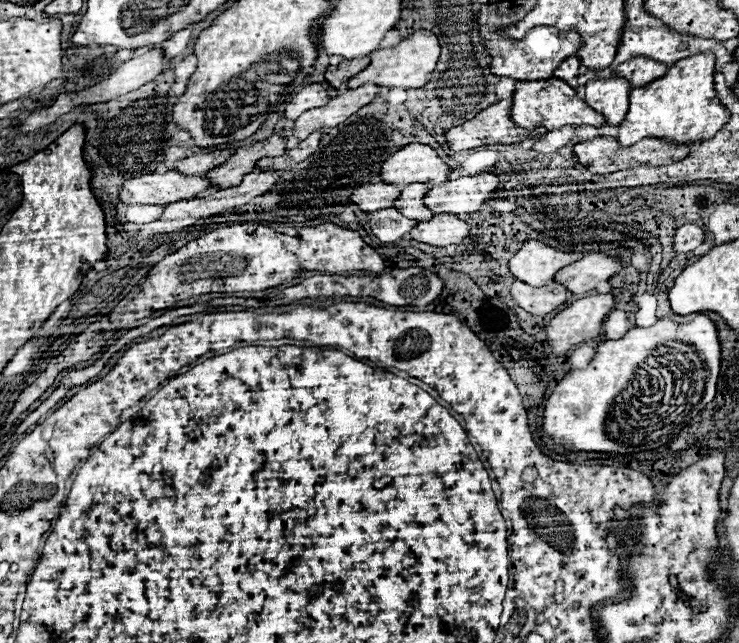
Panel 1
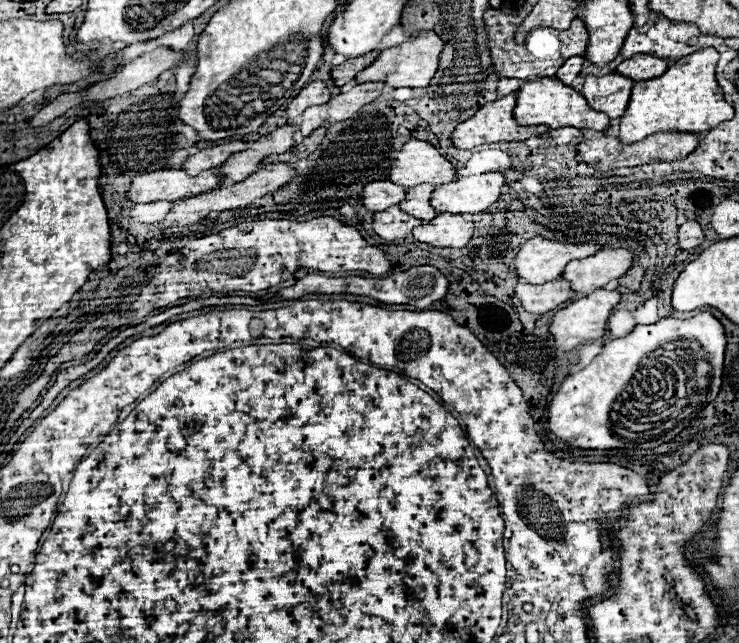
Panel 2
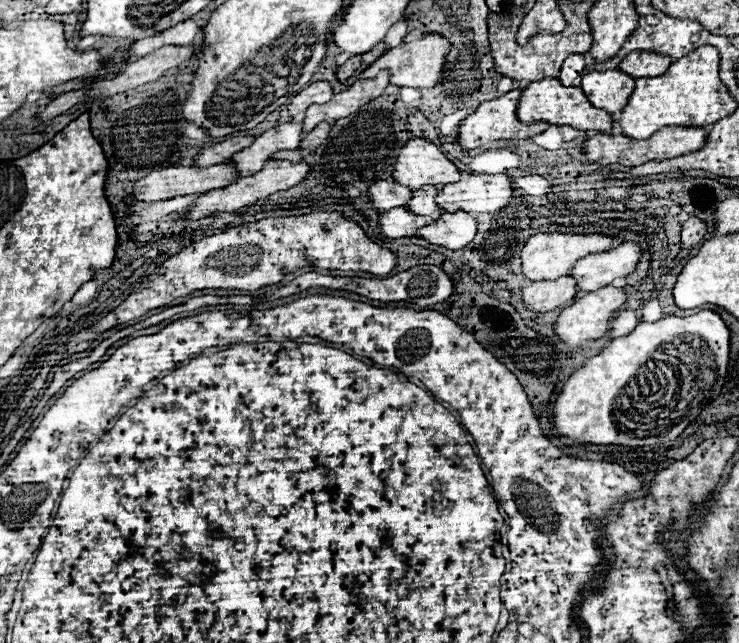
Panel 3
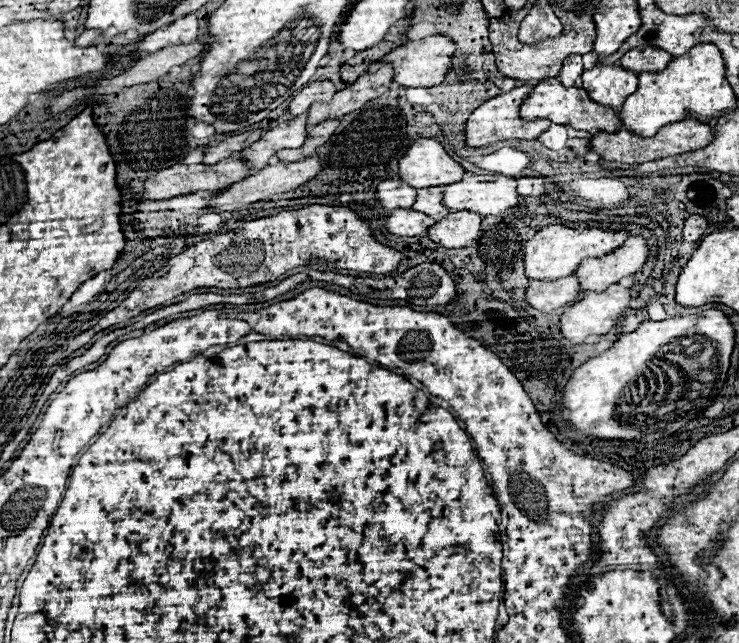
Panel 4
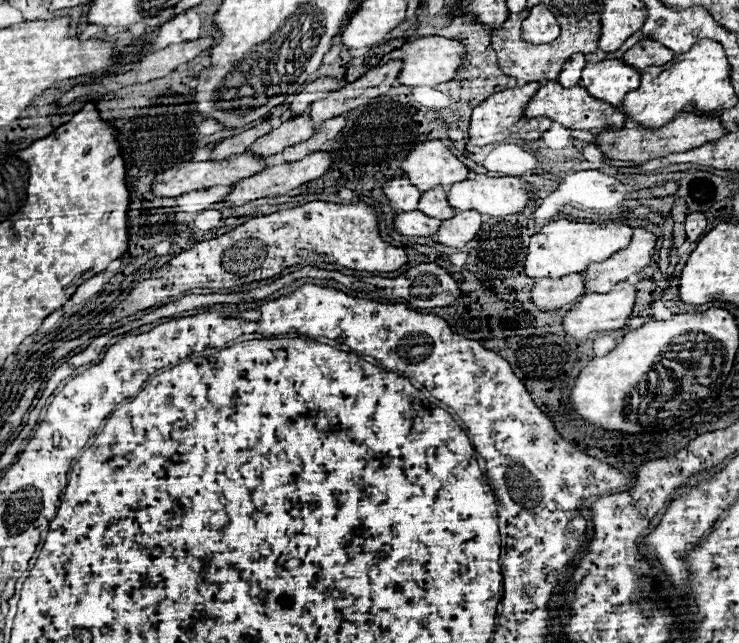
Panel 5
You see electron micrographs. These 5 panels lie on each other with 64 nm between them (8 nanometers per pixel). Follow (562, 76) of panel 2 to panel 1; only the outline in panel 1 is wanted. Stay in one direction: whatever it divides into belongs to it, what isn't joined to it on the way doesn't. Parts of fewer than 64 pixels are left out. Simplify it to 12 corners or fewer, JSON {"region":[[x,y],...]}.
{"region":[[576,56],[556,68],[554,76],[570,82],[578,76],[580,60]]}

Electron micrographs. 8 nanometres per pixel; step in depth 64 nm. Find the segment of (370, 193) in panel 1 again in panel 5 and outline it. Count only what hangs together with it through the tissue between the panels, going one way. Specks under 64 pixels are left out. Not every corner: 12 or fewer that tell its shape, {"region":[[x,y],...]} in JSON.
{"region":[[408,178],[384,184],[396,212],[416,210],[422,192]]}

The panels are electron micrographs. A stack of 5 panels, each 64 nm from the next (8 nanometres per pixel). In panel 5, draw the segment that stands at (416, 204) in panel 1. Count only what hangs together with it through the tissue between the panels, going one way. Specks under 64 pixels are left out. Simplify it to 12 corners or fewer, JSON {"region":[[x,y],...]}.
{"region":[[444,188],[424,192],[418,210],[448,220],[456,208],[448,204]]}

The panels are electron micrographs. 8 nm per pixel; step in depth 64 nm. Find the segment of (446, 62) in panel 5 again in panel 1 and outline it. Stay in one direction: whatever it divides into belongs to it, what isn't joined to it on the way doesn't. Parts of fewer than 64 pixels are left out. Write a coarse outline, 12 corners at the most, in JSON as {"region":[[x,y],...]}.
{"region":[[418,30],[374,50],[348,88],[366,82],[422,88],[440,56],[438,38]]}

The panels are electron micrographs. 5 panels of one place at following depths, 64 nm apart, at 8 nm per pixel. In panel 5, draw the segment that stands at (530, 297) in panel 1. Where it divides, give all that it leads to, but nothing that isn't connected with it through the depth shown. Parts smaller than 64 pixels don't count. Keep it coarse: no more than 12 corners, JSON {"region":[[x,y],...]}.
{"region":[[582,274],[540,278],[532,300],[558,310],[584,296]]}

